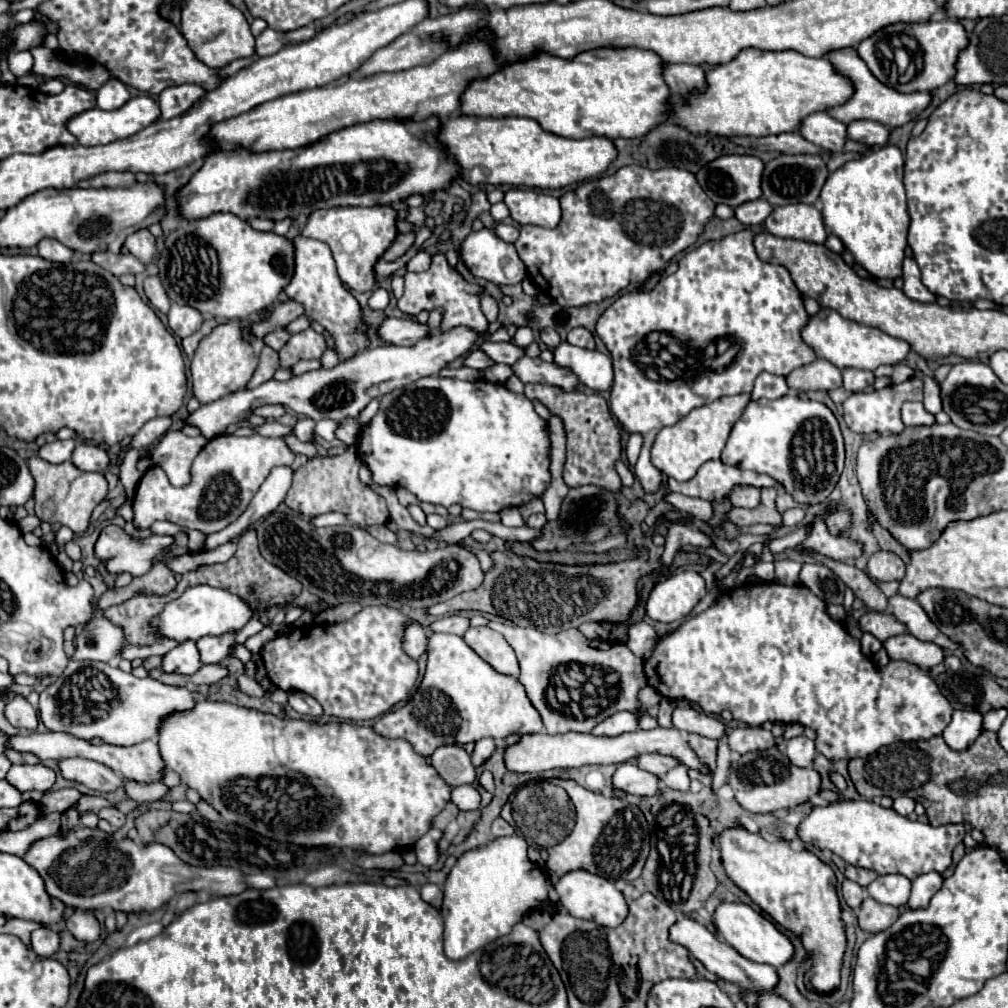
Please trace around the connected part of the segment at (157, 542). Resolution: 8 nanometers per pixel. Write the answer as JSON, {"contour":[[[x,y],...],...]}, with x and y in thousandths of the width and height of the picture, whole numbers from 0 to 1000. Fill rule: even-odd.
{"contour":[[[105,522],[95,538],[95,552],[105,556],[107,567],[129,567],[131,571],[141,571],[149,565],[151,554],[161,550],[173,538],[171,532],[151,530],[145,536],[133,536],[117,522]]]}

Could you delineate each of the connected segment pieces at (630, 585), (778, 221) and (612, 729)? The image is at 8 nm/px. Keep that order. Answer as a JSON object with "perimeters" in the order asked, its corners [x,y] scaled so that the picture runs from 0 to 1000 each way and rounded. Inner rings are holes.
{"perimeters":[[[[488,548],[490,562],[482,567],[476,583],[450,591],[425,603],[431,611],[442,611],[456,605],[474,605],[482,609],[494,609],[508,615],[512,621],[532,623],[538,627],[554,627],[562,623],[573,623],[577,617],[621,617],[631,601],[631,577],[643,567],[655,567],[655,558],[643,558],[635,554],[611,558],[611,560],[585,560],[585,562],[562,562],[534,558],[530,554],[518,554],[508,548]]],[[[784,202],[768,206],[768,210],[760,216],[758,224],[768,234],[798,238],[806,242],[817,242],[821,234],[813,210],[802,202]]],[[[623,704],[607,708],[605,712],[597,714],[593,720],[589,720],[589,730],[615,730],[619,726],[633,724],[633,708],[625,708]]]]}

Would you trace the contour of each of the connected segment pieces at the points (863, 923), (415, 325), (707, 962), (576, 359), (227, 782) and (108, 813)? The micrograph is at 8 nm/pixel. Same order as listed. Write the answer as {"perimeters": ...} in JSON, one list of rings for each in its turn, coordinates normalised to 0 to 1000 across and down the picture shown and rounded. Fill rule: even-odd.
{"perimeters":[[[[859,891],[853,899],[853,905],[851,905],[851,917],[855,923],[861,923],[867,927],[867,925],[883,921],[891,909],[893,909],[891,901],[871,897],[869,893]]],[[[383,315],[375,331],[385,341],[411,343],[413,339],[429,333],[429,327],[425,321],[417,321],[409,315]]],[[[673,909],[673,915],[665,921],[665,933],[671,937],[681,938],[700,960],[702,964],[710,966],[716,972],[728,974],[740,982],[744,982],[746,986],[760,986],[760,984],[768,984],[770,976],[772,976],[772,964],[768,958],[762,956],[750,956],[740,952],[738,948],[734,948],[724,937],[720,937],[718,933],[710,931],[706,925],[702,925],[696,917],[692,917],[690,913],[683,911],[683,909]]],[[[556,339],[556,343],[550,347],[550,359],[554,363],[565,365],[573,377],[587,387],[599,389],[609,381],[607,357],[593,347],[581,347],[565,343],[563,339]]],[[[200,694],[200,696],[194,696],[194,700],[188,704],[181,704],[177,708],[169,708],[169,712],[161,712],[161,720],[157,728],[159,728],[157,740],[159,740],[161,754],[165,756],[169,764],[179,768],[181,778],[194,784],[206,798],[210,798],[220,808],[222,813],[240,817],[246,823],[252,823],[276,835],[292,835],[298,839],[335,839],[335,841],[349,841],[363,847],[381,847],[387,843],[399,845],[403,841],[409,841],[413,833],[423,827],[429,812],[446,794],[448,782],[444,782],[444,778],[435,770],[429,758],[423,756],[421,750],[413,748],[403,734],[379,732],[367,720],[353,720],[353,718],[343,718],[343,716],[341,718],[312,718],[312,716],[302,716],[302,714],[278,714],[270,708],[260,708],[260,706],[246,704],[240,700]]],[[[109,800],[109,802],[101,802],[101,804],[97,806],[97,810],[99,810],[99,812],[103,812],[103,813],[107,813],[107,815],[109,815],[109,819],[111,819],[113,823],[121,821],[121,819],[123,819],[123,815],[125,815],[125,810],[123,810],[117,802],[113,802],[113,800]]]]}

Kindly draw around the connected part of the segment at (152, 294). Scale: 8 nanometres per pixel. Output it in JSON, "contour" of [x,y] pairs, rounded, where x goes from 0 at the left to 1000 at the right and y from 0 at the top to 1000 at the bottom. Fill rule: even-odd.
{"contour":[[[147,274],[143,278],[143,292],[147,294],[147,298],[151,300],[151,304],[155,304],[159,310],[167,310],[169,306],[169,298],[167,298],[167,292],[161,284],[161,278],[159,274]]]}

